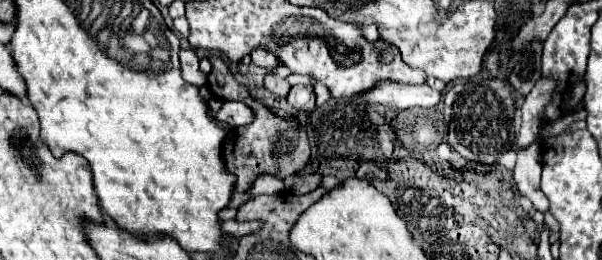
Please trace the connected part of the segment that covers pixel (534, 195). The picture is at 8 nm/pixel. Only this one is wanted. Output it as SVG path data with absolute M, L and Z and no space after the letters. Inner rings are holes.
M529 145L527 149L517 149L517 165L513 171L515 185L521 195L525 195L533 207L541 213L549 209L549 199L543 195L539 189L539 177L541 177L541 147L539 145Z

